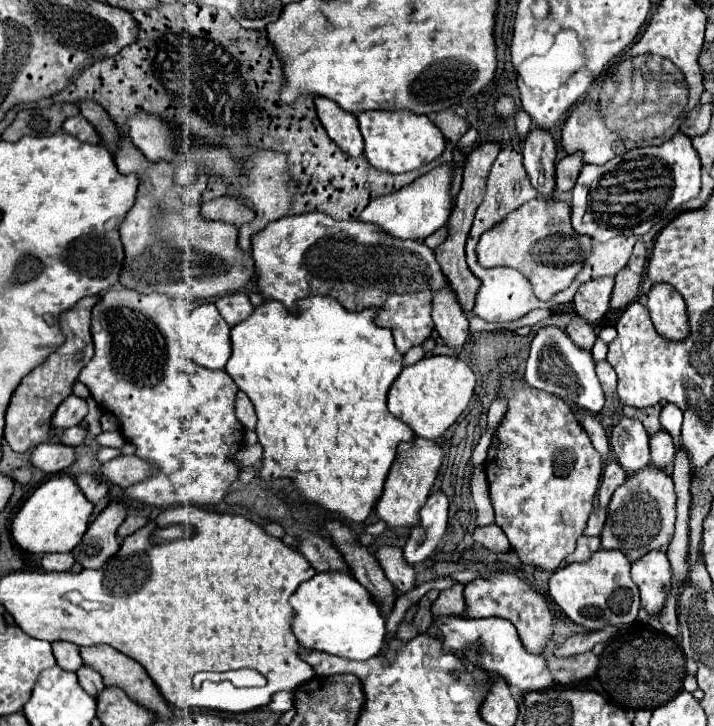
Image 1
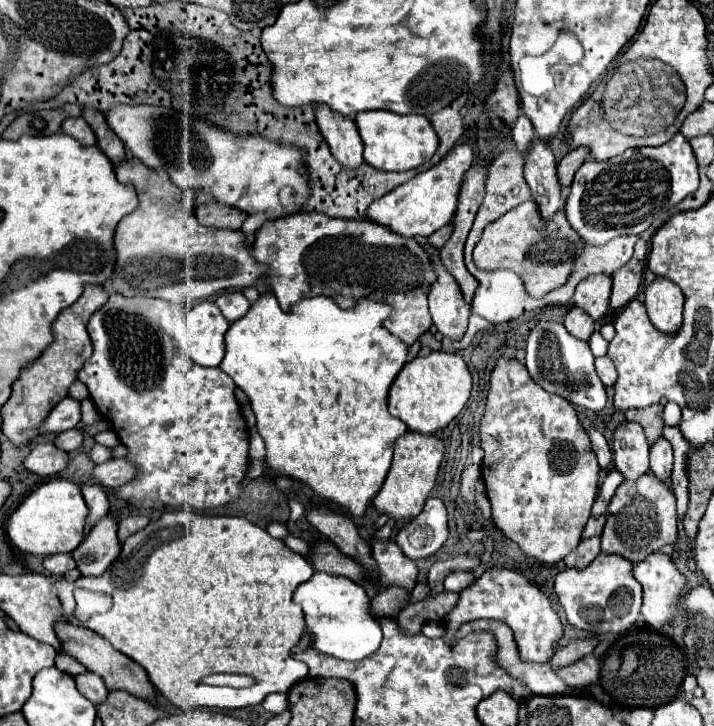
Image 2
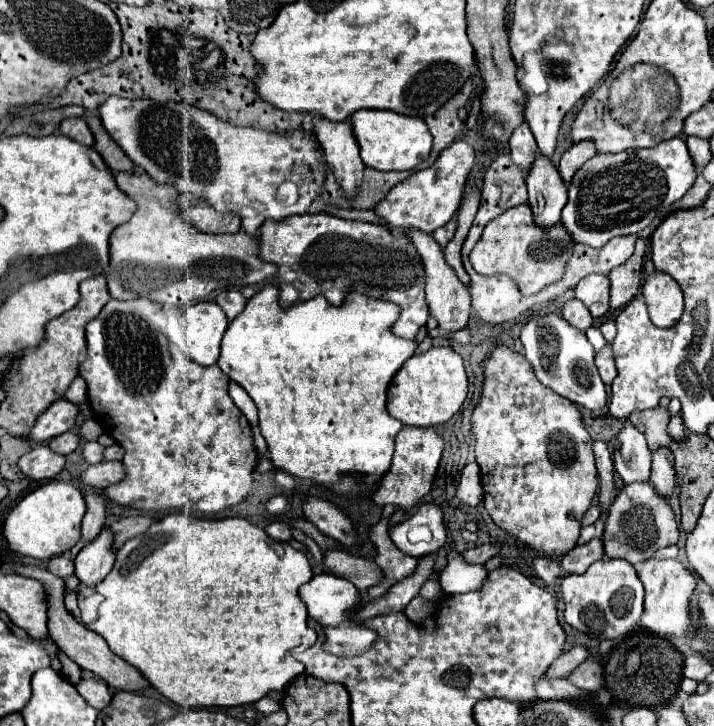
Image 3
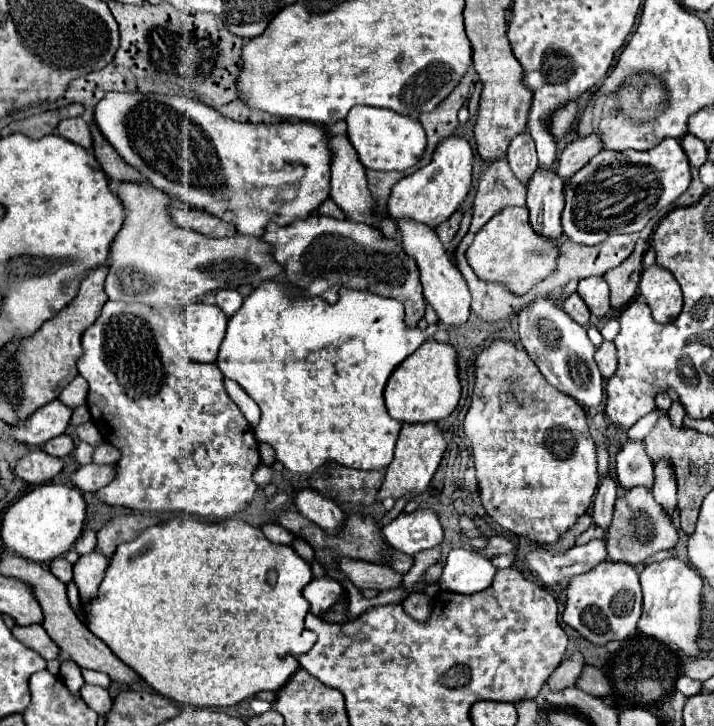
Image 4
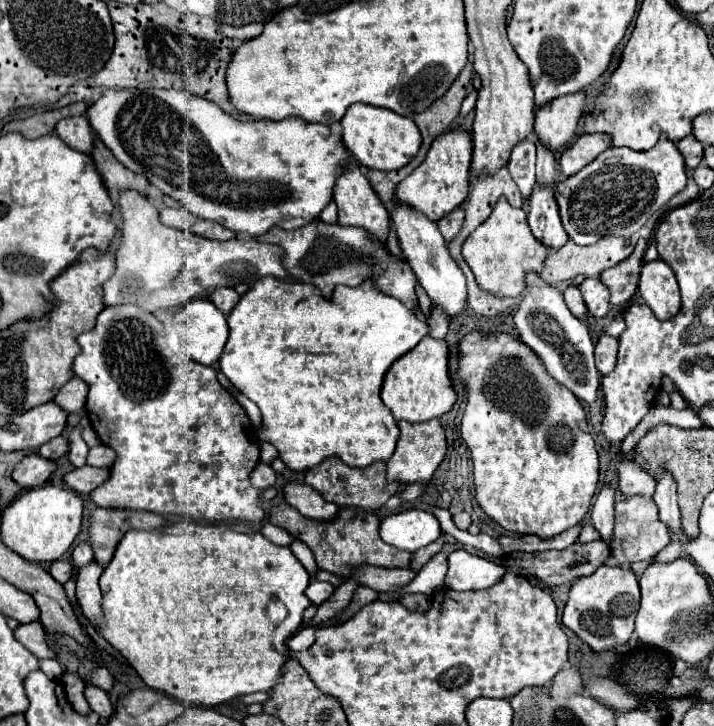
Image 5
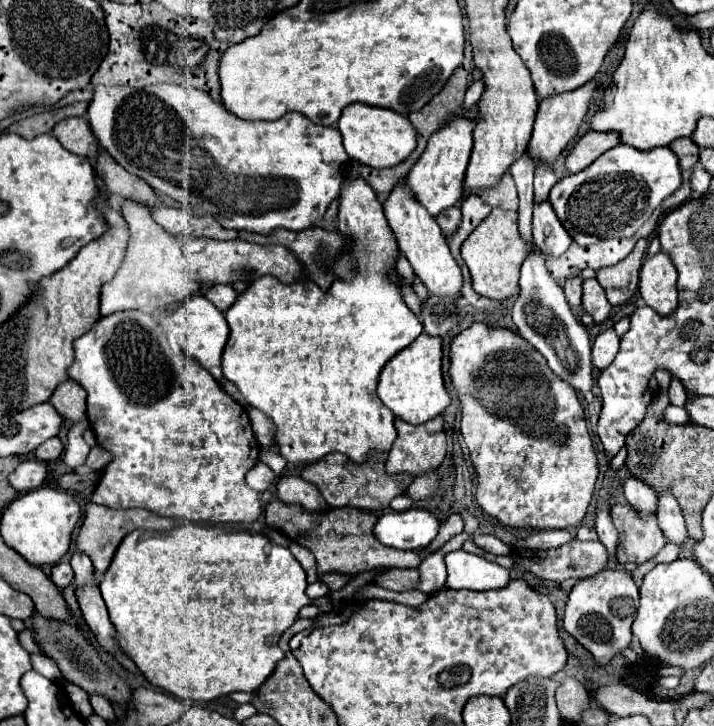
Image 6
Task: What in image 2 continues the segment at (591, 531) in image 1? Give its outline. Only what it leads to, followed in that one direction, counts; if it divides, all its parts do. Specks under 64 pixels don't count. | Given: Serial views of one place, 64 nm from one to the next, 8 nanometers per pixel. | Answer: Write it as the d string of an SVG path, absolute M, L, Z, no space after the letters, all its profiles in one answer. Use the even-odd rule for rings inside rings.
M592 516L590 520L588 520L588 524L586 524L586 528L584 528L584 532L582 532L582 538L592 538L592 536L600 536L602 534L602 530L604 530L604 516Z

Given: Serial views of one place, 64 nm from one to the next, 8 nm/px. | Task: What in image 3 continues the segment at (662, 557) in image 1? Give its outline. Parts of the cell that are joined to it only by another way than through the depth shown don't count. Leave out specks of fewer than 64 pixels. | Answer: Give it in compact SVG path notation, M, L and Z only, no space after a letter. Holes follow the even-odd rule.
M648 558L638 568L638 578L644 584L646 596L644 596L644 614L642 614L642 626L656 634L670 634L670 636L682 636L686 628L690 626L690 598L696 588L696 578L678 562L672 558Z

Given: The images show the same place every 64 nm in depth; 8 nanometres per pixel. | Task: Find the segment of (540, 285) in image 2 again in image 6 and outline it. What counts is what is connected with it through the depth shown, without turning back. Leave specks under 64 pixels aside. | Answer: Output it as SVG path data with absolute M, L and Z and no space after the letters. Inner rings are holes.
M494 208L486 220L464 240L462 258L472 274L472 286L480 296L492 300L506 300L518 294L520 266L536 250L534 244L528 244L518 230L518 212Z

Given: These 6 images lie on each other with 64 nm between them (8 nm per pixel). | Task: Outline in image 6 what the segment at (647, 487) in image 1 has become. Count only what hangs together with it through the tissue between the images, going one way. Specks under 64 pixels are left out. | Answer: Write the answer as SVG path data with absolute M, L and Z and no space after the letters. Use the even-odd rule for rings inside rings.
M614 504L610 514L620 534L620 550L616 550L620 564L644 564L666 544L664 534L656 524L656 514L642 518L630 504Z

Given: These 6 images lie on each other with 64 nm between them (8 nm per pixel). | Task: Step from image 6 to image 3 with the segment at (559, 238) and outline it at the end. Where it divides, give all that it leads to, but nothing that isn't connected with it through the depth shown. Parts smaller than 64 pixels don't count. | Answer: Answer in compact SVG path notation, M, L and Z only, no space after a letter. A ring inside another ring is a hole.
M536 154L536 160L532 162L532 168L526 176L526 184L534 222L546 228L558 224L562 208L566 204L566 184L562 182L552 160Z

